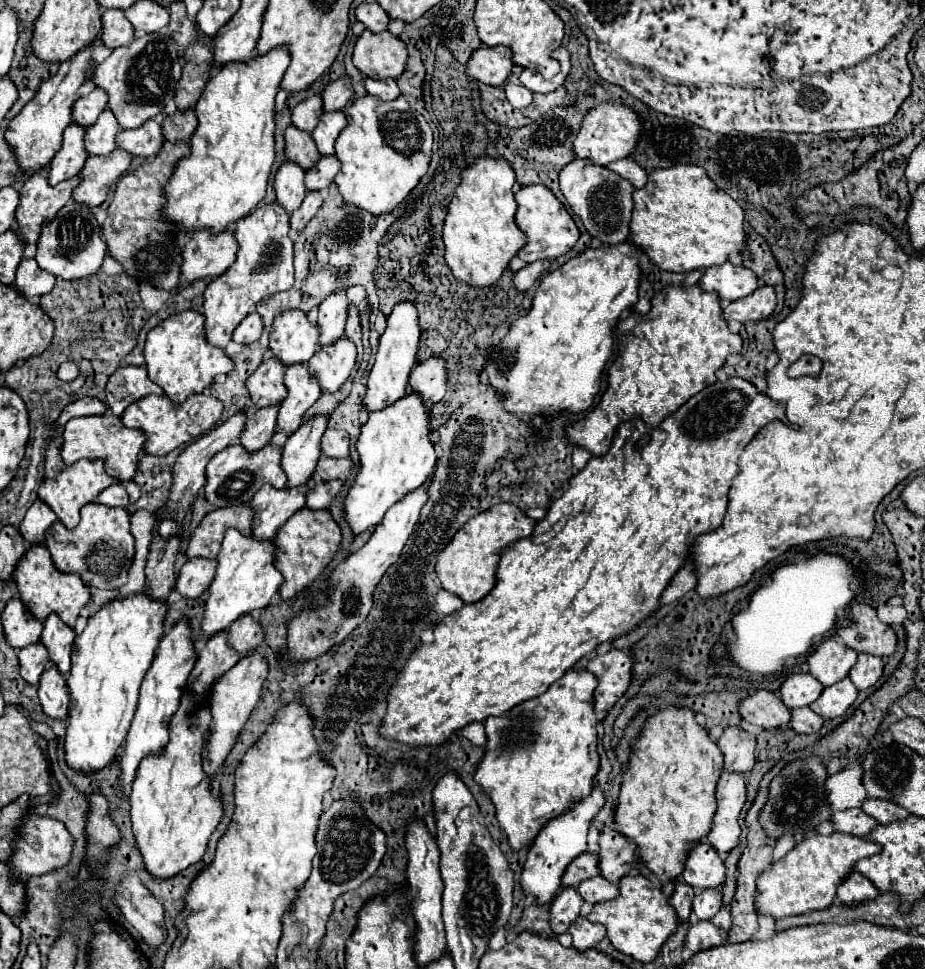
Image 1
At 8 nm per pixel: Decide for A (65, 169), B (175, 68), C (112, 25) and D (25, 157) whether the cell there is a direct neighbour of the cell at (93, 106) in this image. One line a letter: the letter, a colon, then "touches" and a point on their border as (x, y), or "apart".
A: touches (80, 124)
B: touches (106, 94)
C: apart
D: touches (71, 109)

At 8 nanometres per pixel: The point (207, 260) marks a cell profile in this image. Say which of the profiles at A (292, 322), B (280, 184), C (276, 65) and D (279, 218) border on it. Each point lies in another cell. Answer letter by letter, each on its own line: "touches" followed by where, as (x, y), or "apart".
A: apart
B: apart
C: touches (211, 230)
D: touches (235, 256)

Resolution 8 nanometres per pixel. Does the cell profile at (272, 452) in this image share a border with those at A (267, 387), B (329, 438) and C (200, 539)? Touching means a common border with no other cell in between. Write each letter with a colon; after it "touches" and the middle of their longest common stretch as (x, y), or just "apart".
A: apart
B: apart
C: touches (233, 505)

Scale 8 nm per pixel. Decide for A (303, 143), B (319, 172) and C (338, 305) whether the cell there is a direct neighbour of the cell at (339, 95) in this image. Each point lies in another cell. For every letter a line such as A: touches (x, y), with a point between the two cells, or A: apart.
A: apart
B: apart
C: apart

